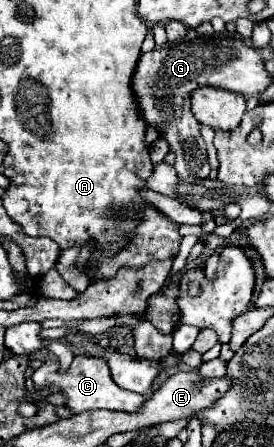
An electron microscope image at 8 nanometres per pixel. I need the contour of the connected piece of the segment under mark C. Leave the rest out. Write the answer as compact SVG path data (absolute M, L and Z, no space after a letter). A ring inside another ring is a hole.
M77 354L69 366L69 370L59 370L59 360L49 358L43 362L41 368L37 368L31 376L35 390L43 390L45 386L49 388L59 388L59 392L65 396L65 406L73 410L71 414L79 414L85 410L123 410L123 412L135 412L141 408L145 402L145 396L127 392L119 388L109 372L109 366L103 358L91 358L91 354Z

